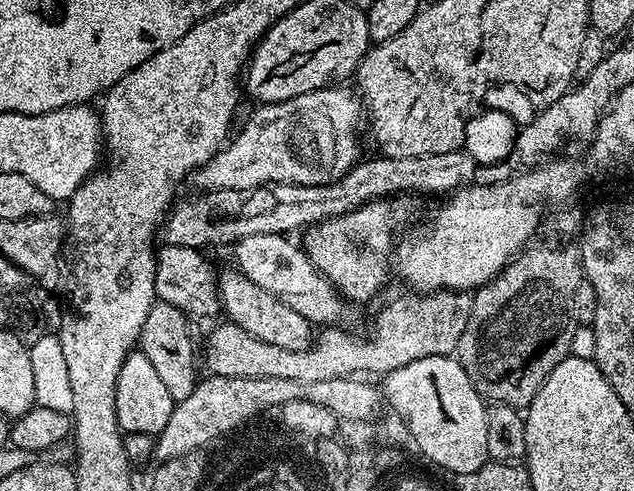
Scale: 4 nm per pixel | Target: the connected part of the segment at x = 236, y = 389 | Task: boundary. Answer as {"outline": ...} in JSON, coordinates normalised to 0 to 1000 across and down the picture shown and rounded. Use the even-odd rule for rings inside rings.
{"outline":[[[331,762],[326,768],[312,778],[300,809],[274,827],[270,855],[254,876],[252,892],[263,894],[263,919],[259,925],[262,937],[287,929],[308,898],[336,892],[336,886],[353,880],[361,870],[404,855],[409,841],[427,829],[437,833],[448,821],[465,815],[484,815],[511,829],[516,821],[516,796],[519,817],[541,809],[541,768],[519,768],[509,776],[495,772],[492,778],[432,764],[371,770]],[[525,788],[532,792],[525,796]]]}

